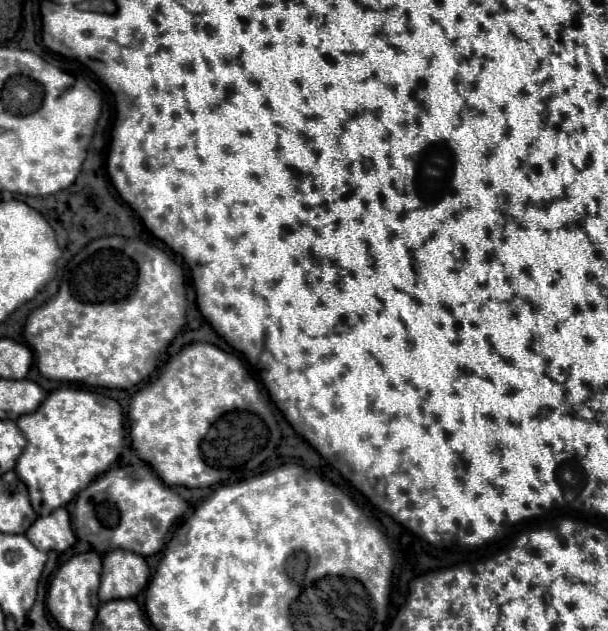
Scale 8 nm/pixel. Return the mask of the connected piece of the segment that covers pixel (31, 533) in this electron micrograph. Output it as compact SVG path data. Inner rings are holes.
M65 508L53 510L49 516L37 518L25 536L35 544L35 548L47 552L65 552L75 544L75 532L71 528L69 512Z

